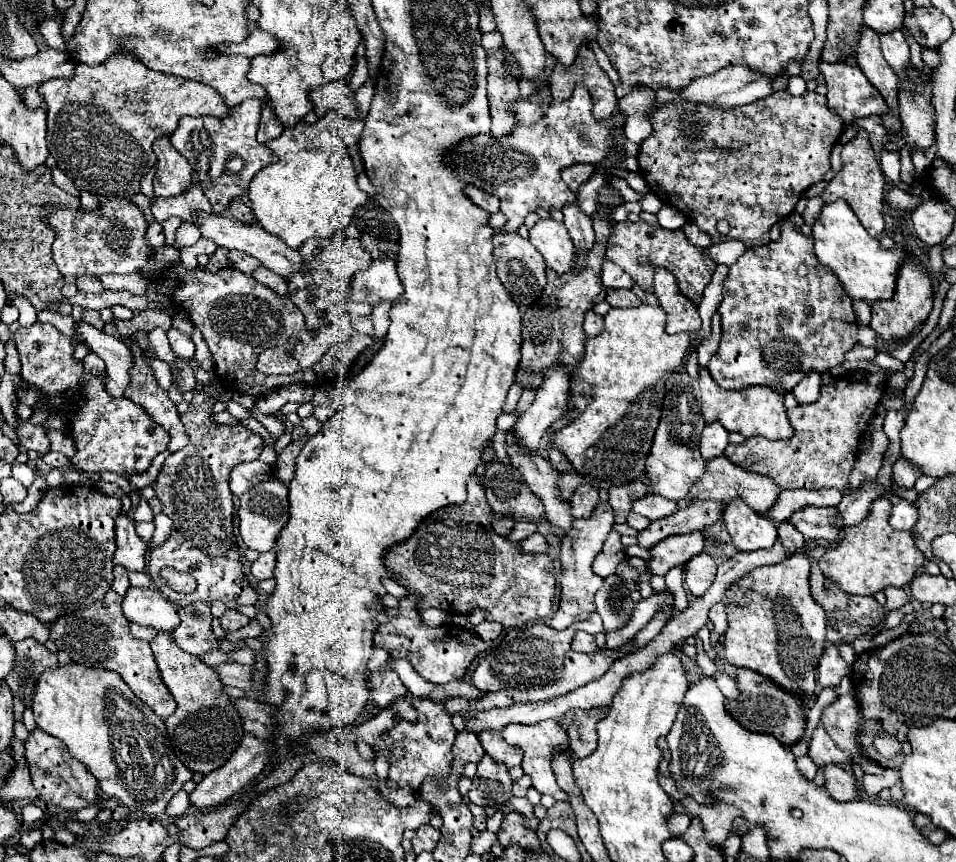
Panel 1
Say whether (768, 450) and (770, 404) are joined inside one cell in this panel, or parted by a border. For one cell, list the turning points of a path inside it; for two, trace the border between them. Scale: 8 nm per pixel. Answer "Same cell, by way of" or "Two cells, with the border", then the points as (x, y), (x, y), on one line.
Two cells, with the border (747, 438), (760, 436), (772, 441), (777, 441), (786, 440), (790, 439), (790, 437), (793, 437), (793, 429), (790, 425), (787, 416), (787, 410)

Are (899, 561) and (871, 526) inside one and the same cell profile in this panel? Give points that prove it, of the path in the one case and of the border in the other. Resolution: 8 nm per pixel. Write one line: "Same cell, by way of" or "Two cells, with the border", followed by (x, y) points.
Same cell, by way of (893, 551)

